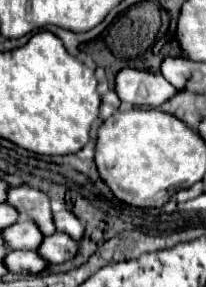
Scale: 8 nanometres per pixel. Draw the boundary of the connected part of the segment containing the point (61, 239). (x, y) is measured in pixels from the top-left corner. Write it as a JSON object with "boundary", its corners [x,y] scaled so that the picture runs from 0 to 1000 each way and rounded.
{"boundary":[[[282,805],[243,826],[214,826],[184,882],[272,923],[272,916],[320,916],[350,895],[369,895],[379,868],[388,868],[379,840],[350,840],[350,826],[320,826],[311,812]]]}

